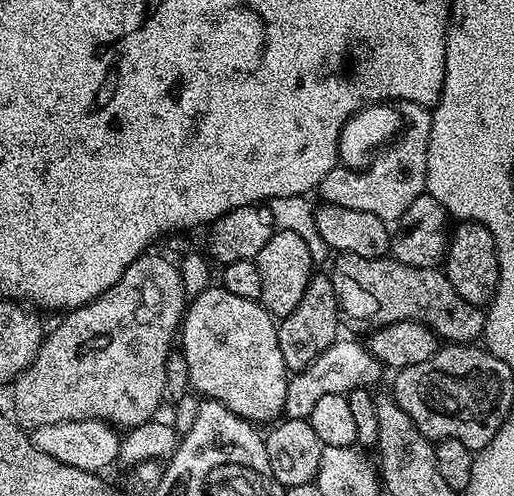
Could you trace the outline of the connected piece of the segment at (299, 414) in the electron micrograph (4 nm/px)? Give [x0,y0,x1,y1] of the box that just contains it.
[284,337,383,418]

